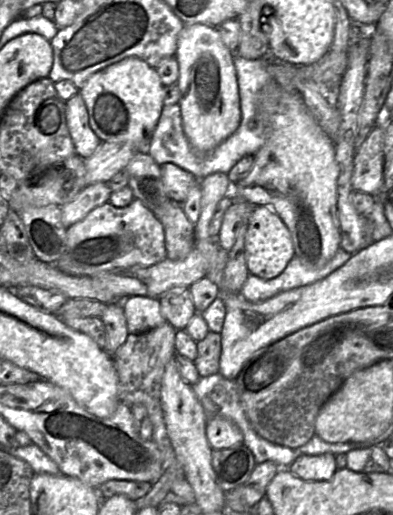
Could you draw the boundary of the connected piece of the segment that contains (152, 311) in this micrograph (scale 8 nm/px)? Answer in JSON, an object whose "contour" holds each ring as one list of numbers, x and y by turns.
{"contour":[[132,295,122,300,122,306,129,334,144,333,166,322,159,298]]}

